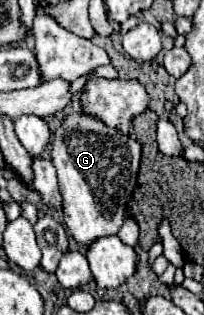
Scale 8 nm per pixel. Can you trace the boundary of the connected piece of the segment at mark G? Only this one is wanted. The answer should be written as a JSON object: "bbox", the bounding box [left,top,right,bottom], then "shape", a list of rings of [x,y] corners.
{"bbox":[53,111,141,247],"shape":[[[81,111],[71,113],[67,119],[61,121],[59,129],[53,133],[53,165],[57,169],[61,193],[63,193],[63,215],[65,225],[71,233],[71,237],[87,247],[99,237],[115,235],[121,225],[125,223],[125,209],[129,203],[129,197],[133,195],[133,185],[137,185],[137,171],[139,171],[139,159],[141,159],[141,145],[137,139],[127,137],[119,133],[117,129],[107,127],[103,121],[91,115],[83,115]]]}

